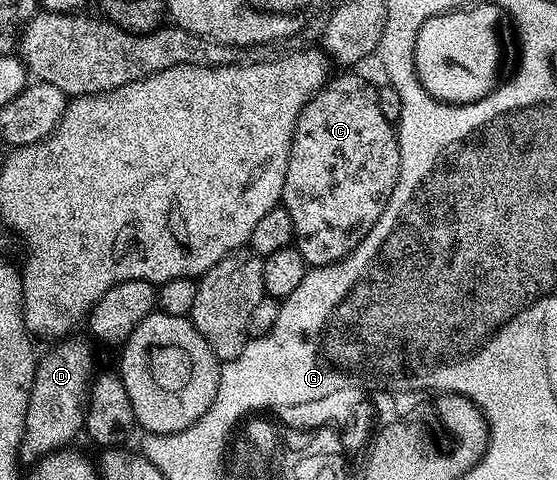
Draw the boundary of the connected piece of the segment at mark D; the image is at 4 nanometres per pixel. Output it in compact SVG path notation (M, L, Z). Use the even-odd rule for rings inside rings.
M66 338L58 342L37 361L37 372L31 385L31 397L25 418L25 436L21 439L19 459L22 464L38 463L46 455L70 446L85 425L83 408L87 403L87 392L91 386L93 351L81 339Z

